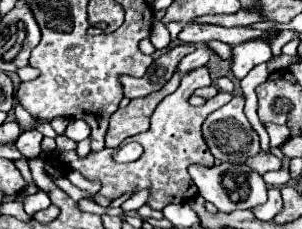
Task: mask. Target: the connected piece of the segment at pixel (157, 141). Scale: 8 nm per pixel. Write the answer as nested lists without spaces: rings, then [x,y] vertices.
[[[198,68],[198,70],[192,70],[190,74],[186,74],[180,82],[180,88],[166,96],[158,106],[156,110],[152,112],[152,118],[150,118],[150,128],[138,136],[132,136],[123,141],[122,145],[130,142],[138,142],[144,146],[144,154],[136,160],[136,162],[130,162],[130,164],[116,164],[114,162],[112,154],[116,149],[104,148],[100,152],[90,152],[86,158],[78,158],[76,156],[76,150],[72,152],[64,152],[60,154],[60,162],[72,170],[78,170],[80,174],[84,174],[84,178],[88,180],[100,180],[102,188],[100,188],[100,196],[108,198],[108,200],[116,200],[124,194],[138,194],[138,190],[150,190],[150,198],[148,198],[148,206],[152,210],[162,210],[164,206],[168,204],[182,204],[182,202],[188,202],[190,198],[196,196],[196,192],[188,192],[190,186],[192,186],[192,178],[188,174],[188,166],[192,164],[202,164],[202,166],[212,166],[214,164],[214,158],[212,154],[208,152],[208,146],[202,138],[202,132],[200,132],[200,126],[204,122],[204,118],[218,110],[220,106],[224,106],[232,94],[230,92],[220,92],[216,94],[214,98],[210,98],[204,106],[200,108],[194,108],[188,104],[188,98],[192,96],[192,92],[196,88],[202,88],[202,86],[210,86],[212,80],[210,80],[210,74],[208,74],[208,68]]]

